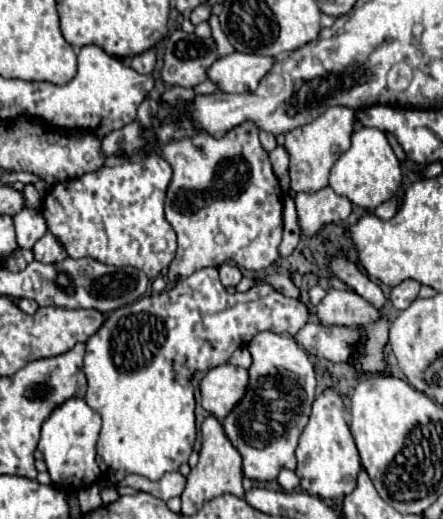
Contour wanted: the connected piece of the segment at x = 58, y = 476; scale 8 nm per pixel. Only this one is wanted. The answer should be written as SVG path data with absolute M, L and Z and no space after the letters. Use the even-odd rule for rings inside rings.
M68 399L52 411L42 425L42 437L38 449L44 453L52 483L64 491L78 491L92 485L100 477L96 463L96 441L100 433L100 415L88 407L84 399Z

